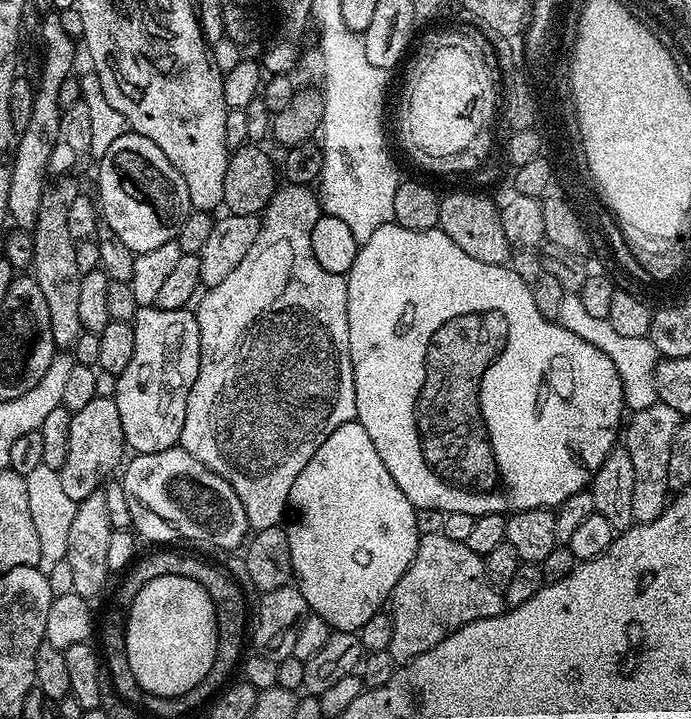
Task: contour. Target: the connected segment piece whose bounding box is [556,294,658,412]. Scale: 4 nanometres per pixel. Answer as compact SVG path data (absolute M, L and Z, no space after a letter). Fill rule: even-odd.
M565 294L556 320L566 330L570 330L570 334L578 334L578 338L582 338L586 342L590 342L590 346L602 350L602 354L606 354L606 358L610 358L610 362L614 362L624 387L625 405L632 412L641 412L657 403L655 371L658 367L658 353L648 336L626 338L624 335L618 334L618 330L614 330L614 326L610 326L608 320L590 318L590 314L586 314L585 308L582 307L582 298L579 294Z

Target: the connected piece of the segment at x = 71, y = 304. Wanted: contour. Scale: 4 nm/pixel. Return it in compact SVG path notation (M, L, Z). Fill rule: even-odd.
M64 174L45 187L42 203L38 205L38 222L30 229L34 242L30 272L46 298L46 306L50 310L52 341L60 350L71 350L84 331L82 320L78 318L78 286L82 274L78 270L77 240L70 238L69 229L70 202L82 195L82 188L72 178L71 175Z

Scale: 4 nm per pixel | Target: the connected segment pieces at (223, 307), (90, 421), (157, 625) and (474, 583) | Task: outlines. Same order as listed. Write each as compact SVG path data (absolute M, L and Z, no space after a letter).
M281 183L262 213L258 238L254 238L254 246L246 250L246 258L242 258L242 262L234 266L234 271L223 282L218 282L218 286L207 289L199 297L194 308L200 335L200 369L198 378L194 378L194 386L186 402L186 422L182 426L179 447L185 448L190 455L198 458L198 462L214 470L214 474L224 478L234 488L234 494L238 494L246 510L249 529L252 530L275 528L285 519L290 486L294 486L294 478L302 474L302 466L306 466L306 462L314 458L318 446L322 446L322 442L326 442L326 438L330 438L330 434L334 434L338 426L356 419L356 391L350 358L350 326L348 325L348 282L344 276L330 274L330 270L322 270L310 246L310 234L314 230L314 222L318 222L321 214L320 201L311 187Z
M96 396L87 406L82 406L82 410L72 413L66 462L58 469L62 494L79 502L99 491L105 481L111 477L108 475L115 470L116 463L118 468L125 459L124 452L126 453L126 445L122 434L122 418L118 418L116 401L110 397Z
M157 574L134 598L131 608L126 612L124 630L126 654L130 670L136 681L156 698L184 698L192 691L216 661L216 620L214 602L210 594L198 582L185 576Z
M443 532L421 536L418 550L398 586L394 586L390 597L390 615L394 626L394 638L390 638L389 654L397 662L413 660L418 654L438 646L452 632L482 618L494 618L506 610L501 589L495 588L486 574L484 557L474 554L470 546L462 540L446 538Z

